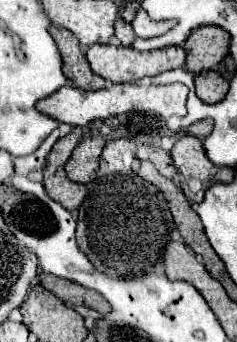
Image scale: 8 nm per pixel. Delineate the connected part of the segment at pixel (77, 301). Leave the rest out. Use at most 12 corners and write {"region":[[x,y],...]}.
{"region":[[40,273],[40,285],[64,303],[88,305],[92,293],[82,285]]}

